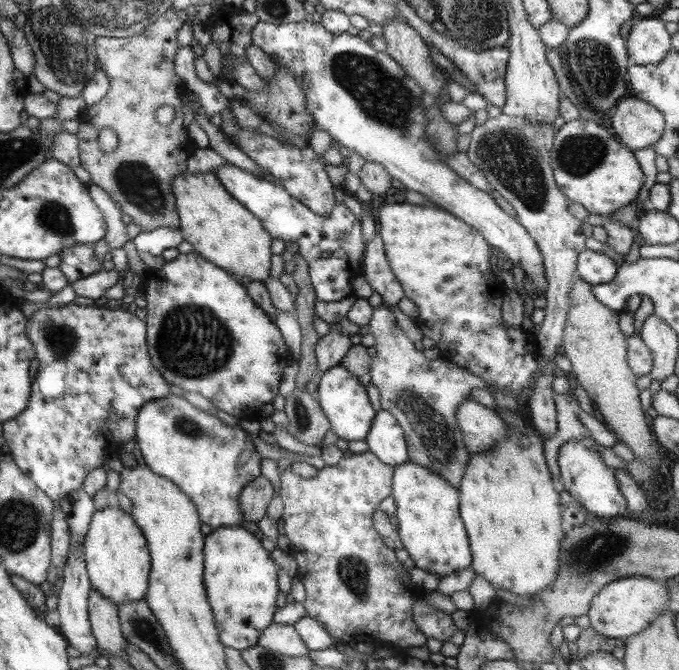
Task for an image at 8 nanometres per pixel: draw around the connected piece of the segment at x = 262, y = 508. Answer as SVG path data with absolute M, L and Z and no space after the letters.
M262 475L252 478L241 489L238 502L241 510L241 520L256 523L265 518L266 508L273 498L273 486Z

